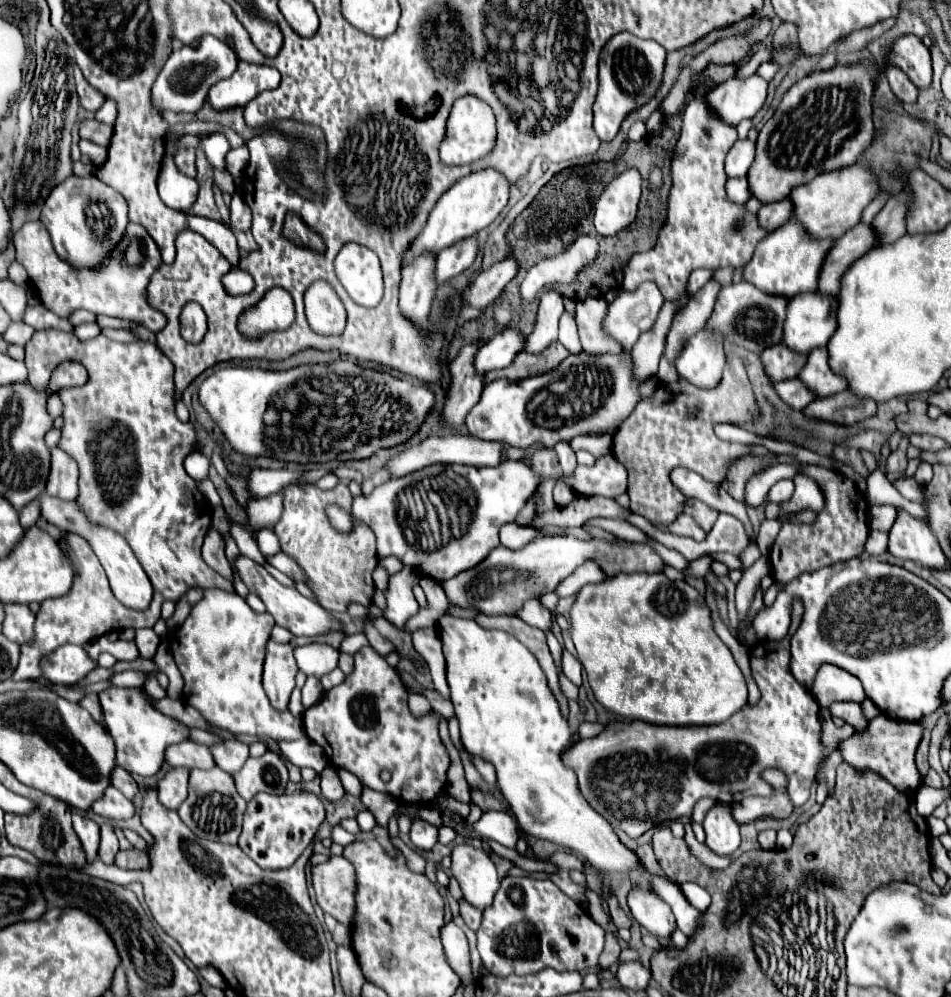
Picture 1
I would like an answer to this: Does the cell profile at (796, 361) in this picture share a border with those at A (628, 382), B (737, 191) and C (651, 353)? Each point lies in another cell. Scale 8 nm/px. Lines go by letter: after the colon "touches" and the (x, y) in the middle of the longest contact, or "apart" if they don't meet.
A: apart
B: apart
C: apart

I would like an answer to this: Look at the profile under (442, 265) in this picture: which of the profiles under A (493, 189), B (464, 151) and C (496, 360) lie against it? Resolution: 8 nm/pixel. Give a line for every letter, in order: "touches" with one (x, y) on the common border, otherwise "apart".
A: touches (457, 241)
B: apart
C: apart

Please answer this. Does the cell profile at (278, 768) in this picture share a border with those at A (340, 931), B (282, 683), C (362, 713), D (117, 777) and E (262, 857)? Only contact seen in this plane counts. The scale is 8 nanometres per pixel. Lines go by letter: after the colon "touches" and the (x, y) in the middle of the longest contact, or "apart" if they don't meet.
A: apart
B: apart
C: apart
D: apart
E: touches (265, 792)

